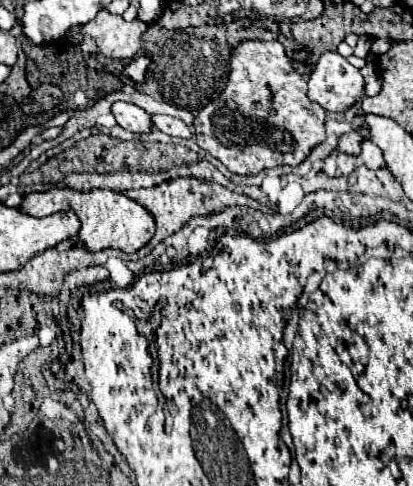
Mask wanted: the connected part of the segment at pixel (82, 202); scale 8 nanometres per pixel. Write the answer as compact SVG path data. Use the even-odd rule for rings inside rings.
M50 189L44 193L30 193L22 197L18 209L26 215L50 215L72 209L80 219L78 239L90 251L120 249L124 253L136 253L154 235L154 217L144 207L124 197L122 193L114 193L106 189L94 189L88 193L80 193L76 189Z

